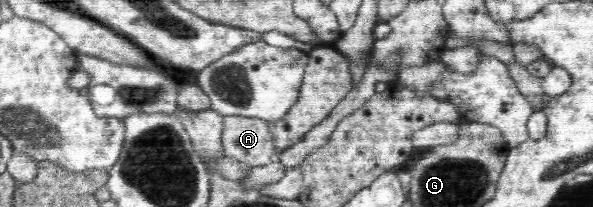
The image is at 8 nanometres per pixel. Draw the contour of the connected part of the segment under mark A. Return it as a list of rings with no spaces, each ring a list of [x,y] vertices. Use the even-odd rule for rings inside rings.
[[[223,116],[221,144],[224,156],[247,163],[250,167],[280,162],[269,124],[258,118]]]

